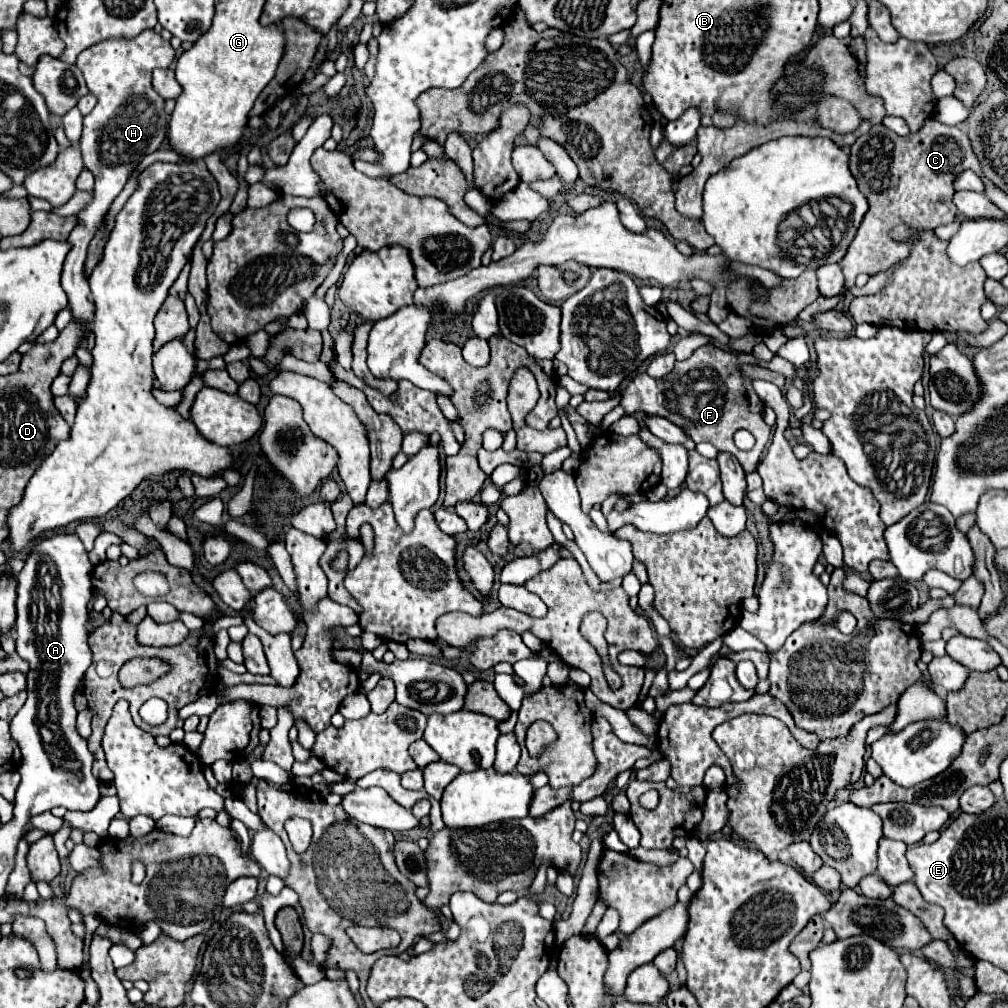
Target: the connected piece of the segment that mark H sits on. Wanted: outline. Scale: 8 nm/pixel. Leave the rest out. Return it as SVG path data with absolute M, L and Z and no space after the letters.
M144 30L140 36L132 40L106 40L84 52L80 52L76 66L82 70L86 86L92 94L96 94L96 108L84 116L84 132L80 138L82 160L84 166L94 174L94 200L78 212L78 224L70 232L70 252L62 270L62 288L68 294L70 310L74 320L92 328L94 322L94 302L90 296L88 276L86 276L86 254L88 244L94 234L104 224L104 216L114 202L114 198L122 192L130 170L138 166L144 154L152 154L166 138L168 130L168 114L164 112L164 100L152 90L152 70L168 68L174 60L176 52L170 42L162 40L154 30Z

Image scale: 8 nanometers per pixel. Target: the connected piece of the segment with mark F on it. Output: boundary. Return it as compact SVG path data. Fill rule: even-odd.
M706 344L706 346L700 346L688 360L676 362L674 370L664 380L654 380L648 374L636 374L630 380L630 384L624 388L620 406L624 408L626 414L642 412L648 416L664 416L670 422L684 428L686 434L696 444L710 442L718 450L734 454L746 472L754 472L764 446L772 438L772 430L762 420L762 414L760 414L762 404L754 402L752 406L746 396L746 392L750 390L750 380L742 378L738 370L740 364L744 362L762 364L774 372L780 372L782 376L796 376L796 366L780 356L774 356L770 362L758 362L752 358L752 354L726 352L712 344ZM738 428L746 428L754 434L756 446L750 452L742 452L734 446L732 434Z

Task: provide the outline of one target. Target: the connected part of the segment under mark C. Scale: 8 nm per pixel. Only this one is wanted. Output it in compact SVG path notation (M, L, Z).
M928 118L922 130L918 130L918 134L908 136L898 136L884 124L878 124L852 144L850 172L856 178L860 192L868 198L870 208L846 256L840 260L846 292L854 286L858 274L874 276L890 268L894 262L908 258L916 237L903 244L895 242L890 238L892 226L906 224L922 232L934 230L940 224L956 220L956 206L952 202L952 182L962 170L968 168L984 176L968 136L960 128L946 126L934 118Z

